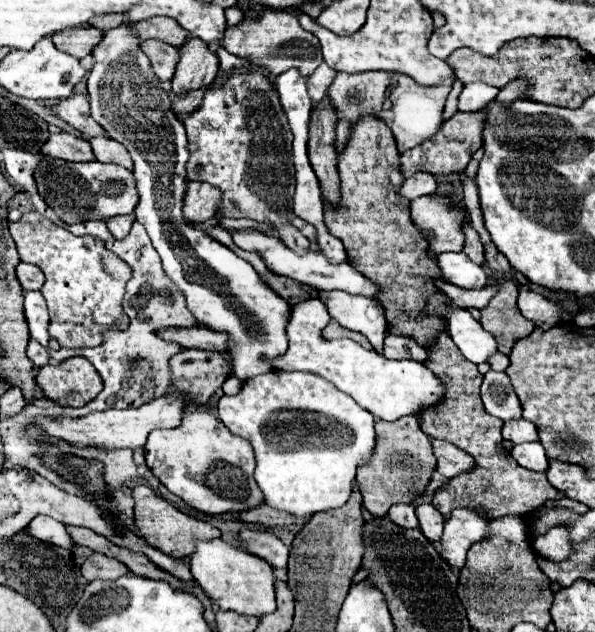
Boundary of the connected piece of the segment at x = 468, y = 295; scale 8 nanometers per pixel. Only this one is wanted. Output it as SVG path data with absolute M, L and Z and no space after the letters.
M442 279L434 281L436 287L446 294L448 298L452 298L452 302L458 306L458 308L476 308L476 310L482 310L488 306L490 298L498 292L498 286L496 284L490 284L482 290L464 290L464 288L458 288L454 284L447 283Z

